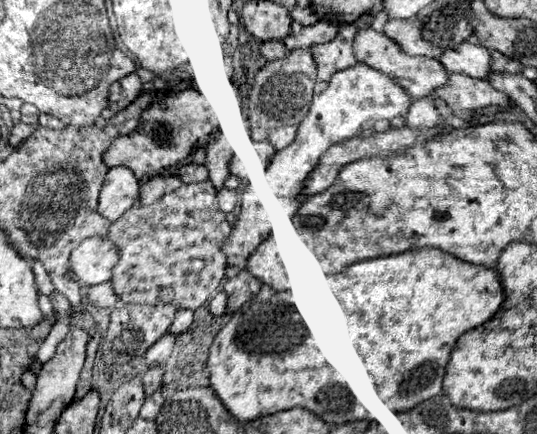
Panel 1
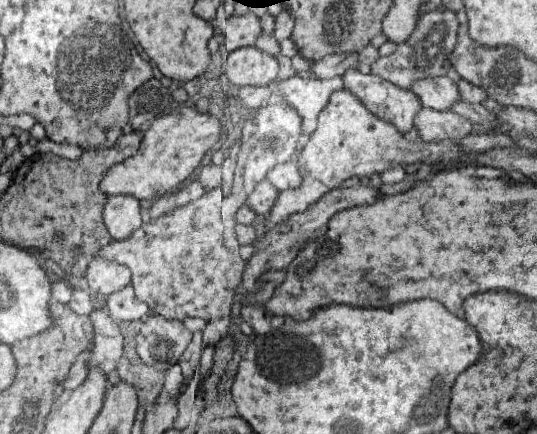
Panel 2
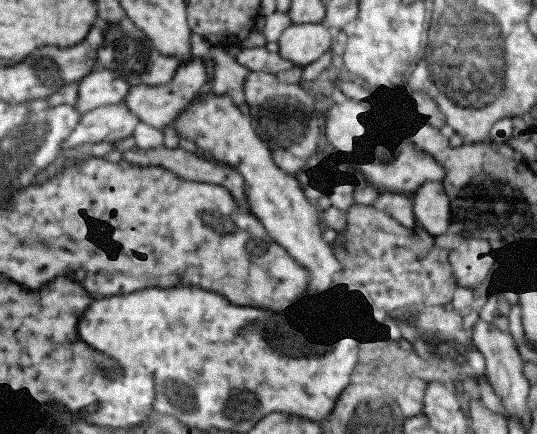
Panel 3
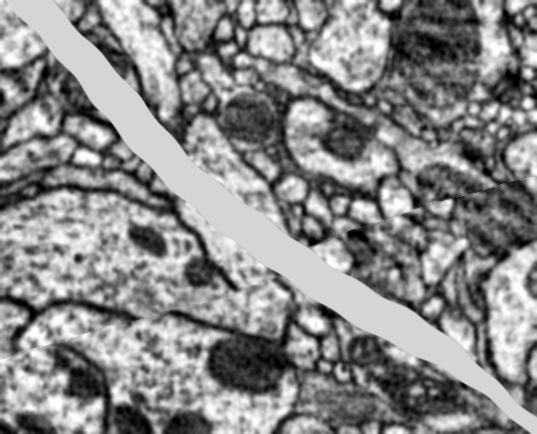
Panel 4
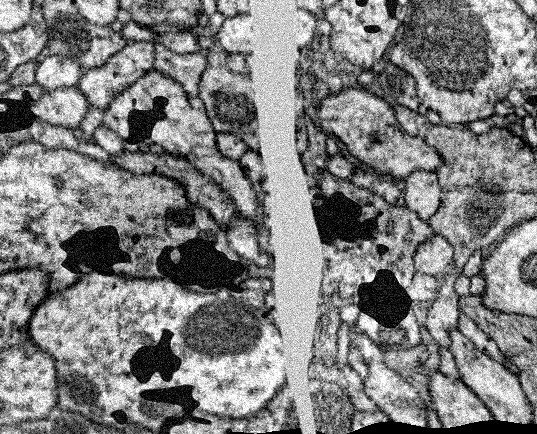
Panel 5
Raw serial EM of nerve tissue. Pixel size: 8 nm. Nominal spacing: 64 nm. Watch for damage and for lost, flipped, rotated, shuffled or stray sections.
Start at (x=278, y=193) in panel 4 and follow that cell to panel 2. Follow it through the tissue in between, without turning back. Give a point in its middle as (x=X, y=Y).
(x=262, y=198)

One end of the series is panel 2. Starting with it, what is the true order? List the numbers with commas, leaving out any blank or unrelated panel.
2, 5, 1, 3, 4

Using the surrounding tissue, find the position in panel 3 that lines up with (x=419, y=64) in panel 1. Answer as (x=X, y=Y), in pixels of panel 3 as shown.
(x=151, y=88)

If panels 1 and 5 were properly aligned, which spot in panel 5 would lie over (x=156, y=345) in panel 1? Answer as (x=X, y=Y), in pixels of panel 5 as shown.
(x=364, y=339)

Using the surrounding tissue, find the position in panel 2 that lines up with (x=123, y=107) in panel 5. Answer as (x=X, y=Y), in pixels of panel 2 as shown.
(x=382, y=133)

